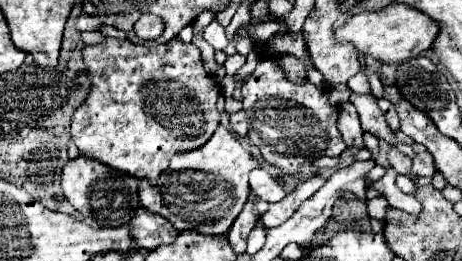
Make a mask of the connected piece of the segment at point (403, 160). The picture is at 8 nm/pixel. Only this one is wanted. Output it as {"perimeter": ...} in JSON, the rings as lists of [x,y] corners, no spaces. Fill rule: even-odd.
{"perimeter":[[[389,153],[389,165],[391,165],[398,174],[406,175],[414,182],[418,182],[418,178],[411,175],[411,159],[405,157],[403,153]]]}

